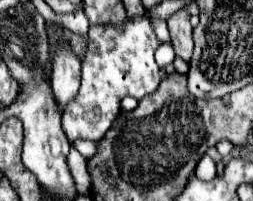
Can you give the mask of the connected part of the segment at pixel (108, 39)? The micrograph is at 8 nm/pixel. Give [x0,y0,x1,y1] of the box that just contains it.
[62,16,162,142]

